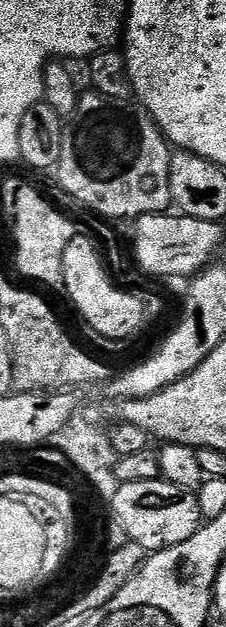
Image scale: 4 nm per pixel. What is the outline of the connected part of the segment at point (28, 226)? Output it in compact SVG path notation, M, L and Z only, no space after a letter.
M24 186L16 194L16 270L32 282L41 282L58 292L64 290L64 257L70 240L74 240L78 227L56 206L51 206L32 186Z

